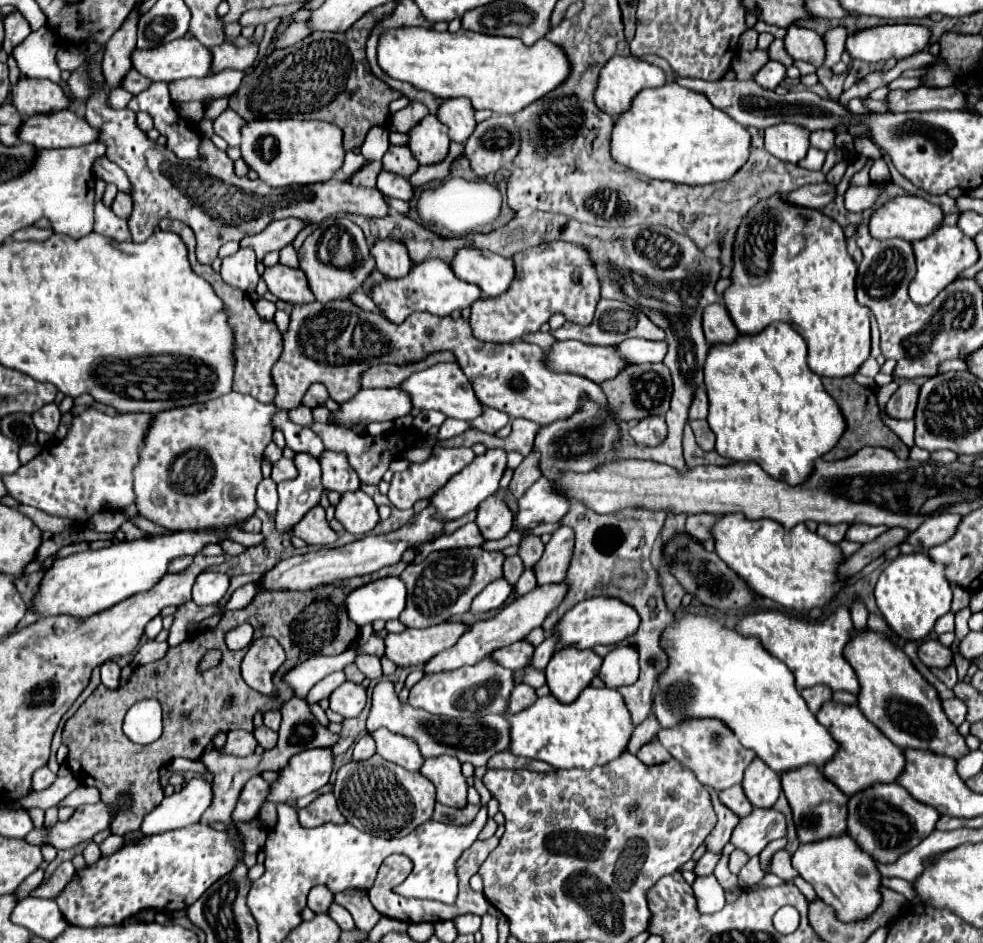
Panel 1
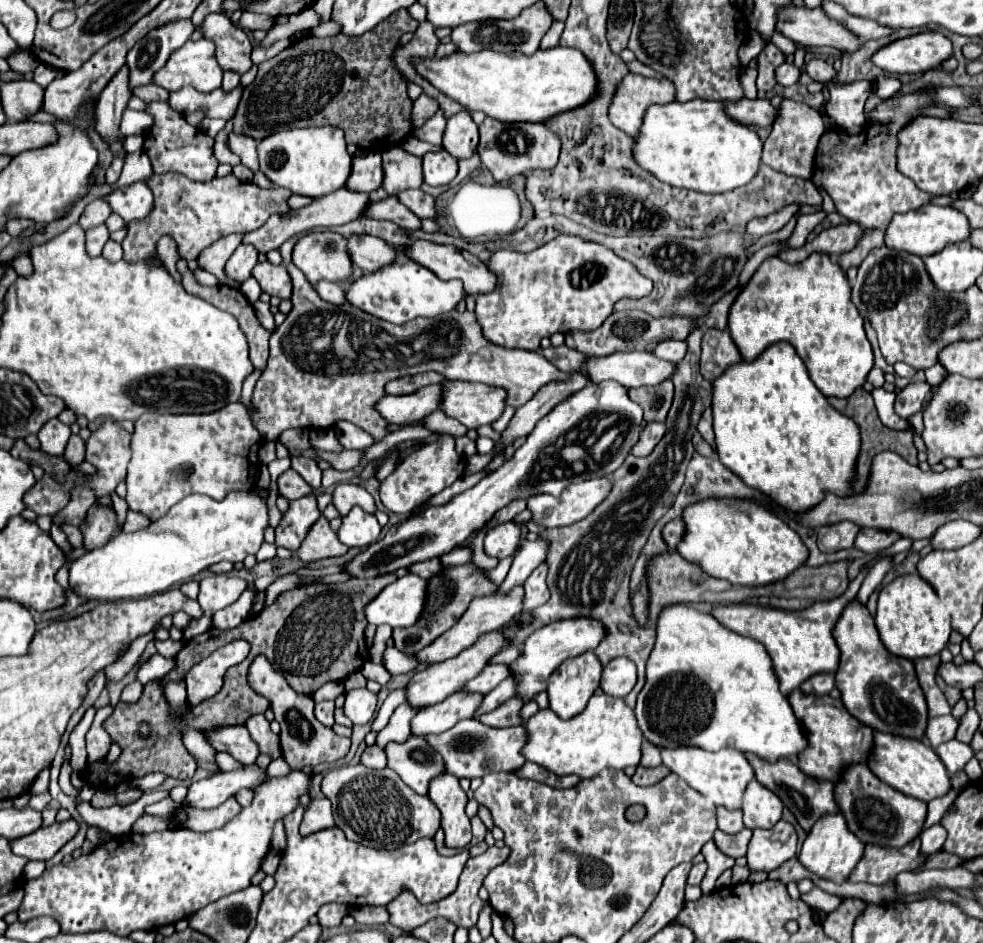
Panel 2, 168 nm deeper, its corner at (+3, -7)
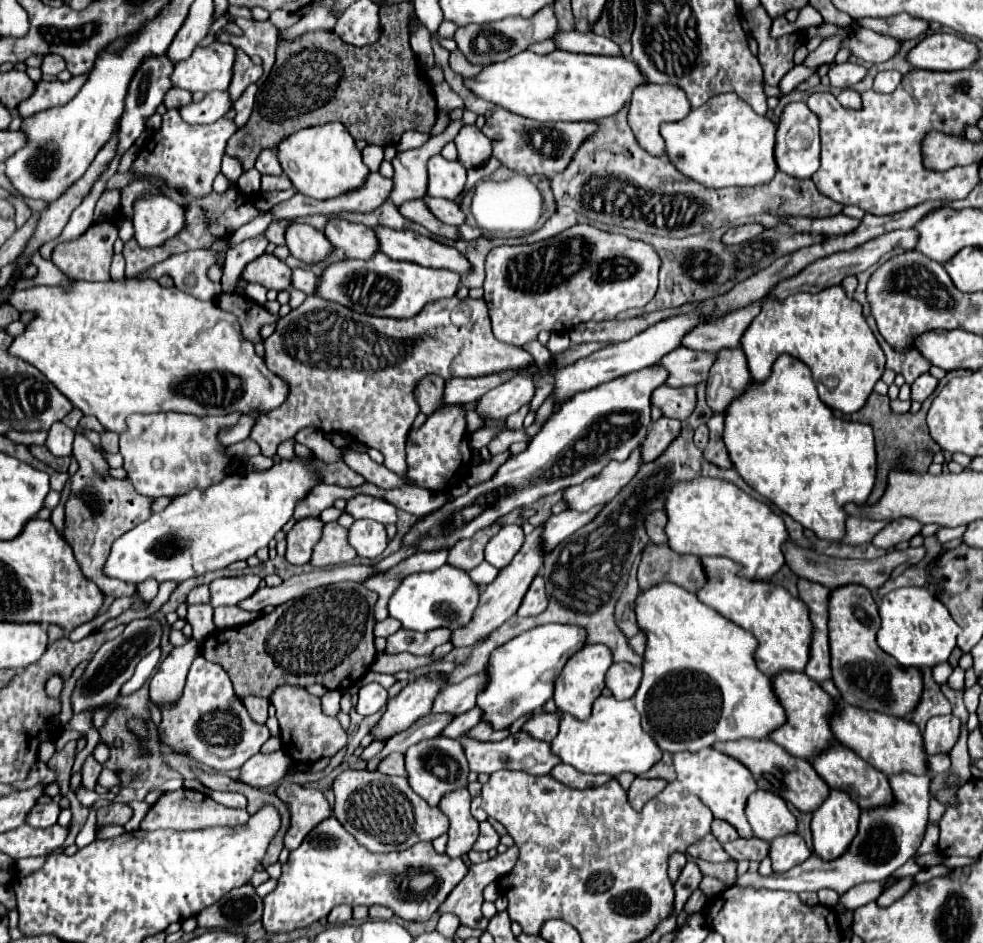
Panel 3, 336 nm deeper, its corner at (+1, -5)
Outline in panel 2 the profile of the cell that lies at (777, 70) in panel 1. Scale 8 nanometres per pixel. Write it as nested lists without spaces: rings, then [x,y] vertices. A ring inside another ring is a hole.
[[[781,64],[777,70],[775,70],[775,80],[779,86],[793,86],[799,78],[801,70],[797,70],[793,64]]]

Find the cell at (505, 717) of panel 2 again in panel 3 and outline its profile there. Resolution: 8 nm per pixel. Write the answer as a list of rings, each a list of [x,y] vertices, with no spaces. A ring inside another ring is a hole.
[[[479,722],[477,726],[473,726],[469,732],[467,732],[469,738],[475,738],[479,742],[499,742],[503,738],[509,736],[509,730],[503,730],[503,732],[495,732],[491,730],[491,726],[487,726],[487,722]]]

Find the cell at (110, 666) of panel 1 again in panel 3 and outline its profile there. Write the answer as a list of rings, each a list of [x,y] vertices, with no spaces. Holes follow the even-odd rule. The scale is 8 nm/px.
[[[81,786],[81,788],[79,788],[75,794],[77,794],[79,802],[81,802],[85,808],[89,808],[89,806],[91,806],[95,800],[99,800],[99,798],[101,798],[97,792],[93,792],[93,790],[85,790],[83,786]]]

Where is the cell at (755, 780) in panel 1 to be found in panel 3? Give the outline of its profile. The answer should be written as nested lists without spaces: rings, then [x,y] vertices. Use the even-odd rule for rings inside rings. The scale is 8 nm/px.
[[[757,790],[751,794],[745,812],[753,834],[765,842],[773,842],[797,830],[797,818],[787,808],[787,802],[773,792]]]

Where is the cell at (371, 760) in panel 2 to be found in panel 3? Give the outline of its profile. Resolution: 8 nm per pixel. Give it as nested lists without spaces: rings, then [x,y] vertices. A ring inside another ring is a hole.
[[[391,754],[387,760],[381,762],[379,772],[387,774],[387,776],[403,776],[403,778],[407,778],[405,756],[403,756],[403,754]]]

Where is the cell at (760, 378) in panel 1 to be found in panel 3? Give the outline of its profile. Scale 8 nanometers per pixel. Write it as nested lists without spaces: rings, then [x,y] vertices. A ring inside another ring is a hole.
[[[787,354],[779,356],[773,366],[773,374],[763,384],[751,384],[741,398],[737,398],[725,414],[725,432],[723,432],[729,456],[735,470],[743,480],[753,486],[761,496],[777,504],[785,514],[795,522],[803,524],[815,532],[817,538],[839,544],[845,536],[847,512],[845,504],[853,502],[863,506],[875,486],[877,476],[877,454],[873,444],[873,430],[867,424],[845,422],[819,400],[817,388],[811,378],[811,370]]]

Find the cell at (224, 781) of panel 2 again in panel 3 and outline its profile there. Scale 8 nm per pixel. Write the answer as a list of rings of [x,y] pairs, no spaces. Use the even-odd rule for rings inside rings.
[[[277,750],[273,754],[255,754],[243,764],[241,778],[245,784],[255,788],[279,784],[287,776],[291,762],[293,758],[289,758],[285,750]]]

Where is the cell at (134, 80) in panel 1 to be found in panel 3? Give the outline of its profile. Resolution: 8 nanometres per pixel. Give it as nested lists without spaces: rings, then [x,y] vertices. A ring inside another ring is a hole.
[[[173,88],[167,92],[167,98],[163,102],[167,108],[181,108],[191,104],[191,92],[183,90],[183,88]]]

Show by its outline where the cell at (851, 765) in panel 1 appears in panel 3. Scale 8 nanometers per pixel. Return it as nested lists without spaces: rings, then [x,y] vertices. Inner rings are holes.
[[[781,672],[781,674],[775,674],[775,678],[771,678],[771,686],[775,690],[775,696],[779,698],[779,704],[785,710],[787,720],[781,728],[773,730],[769,734],[769,738],[773,742],[777,742],[779,746],[783,746],[789,754],[811,760],[817,752],[825,750],[833,740],[829,716],[833,716],[833,712],[837,710],[835,700],[819,684],[811,682],[811,678],[807,678],[807,674]]]

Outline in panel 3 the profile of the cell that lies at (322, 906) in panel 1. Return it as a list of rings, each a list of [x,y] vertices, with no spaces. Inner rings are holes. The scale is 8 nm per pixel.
[[[337,906],[335,910],[331,910],[331,914],[327,916],[329,924],[345,924],[353,918],[353,908],[351,906]]]

